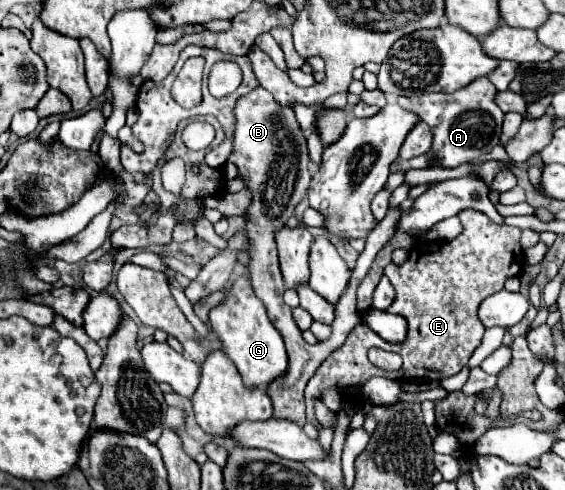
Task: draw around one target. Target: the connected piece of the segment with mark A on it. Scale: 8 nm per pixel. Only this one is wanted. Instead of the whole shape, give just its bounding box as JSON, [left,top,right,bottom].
[397,77,503,167]

